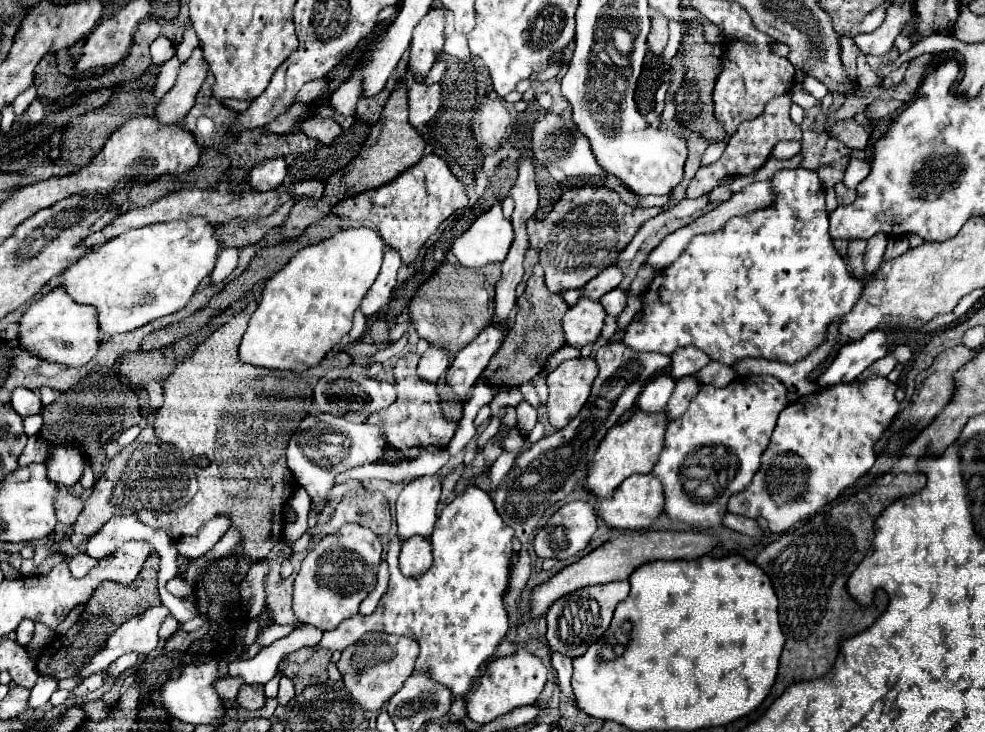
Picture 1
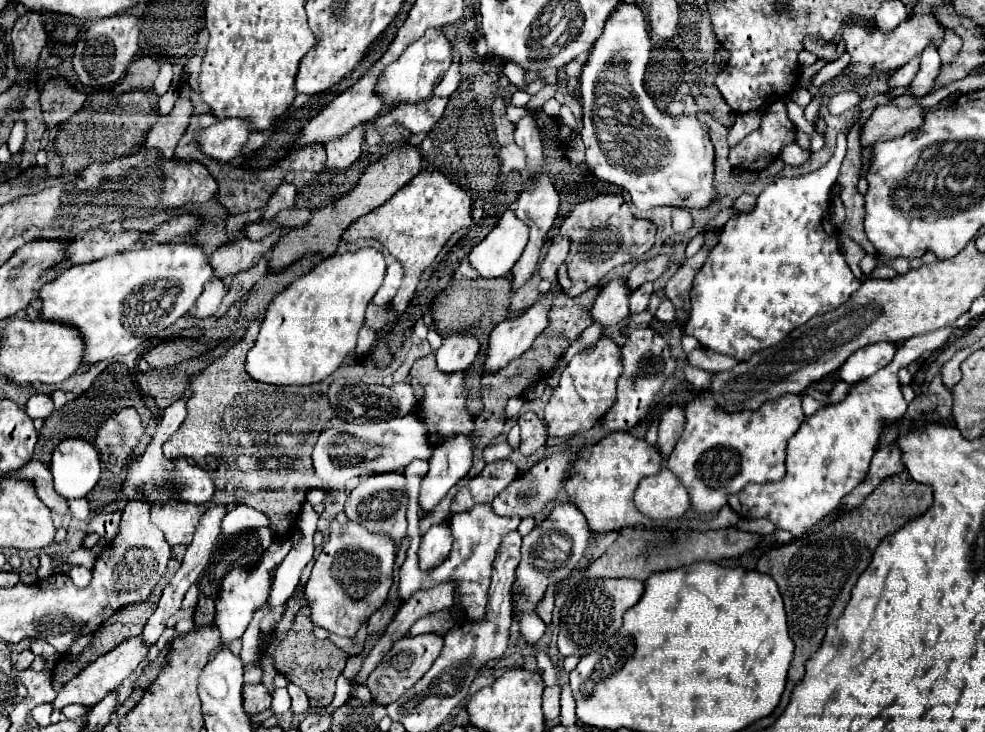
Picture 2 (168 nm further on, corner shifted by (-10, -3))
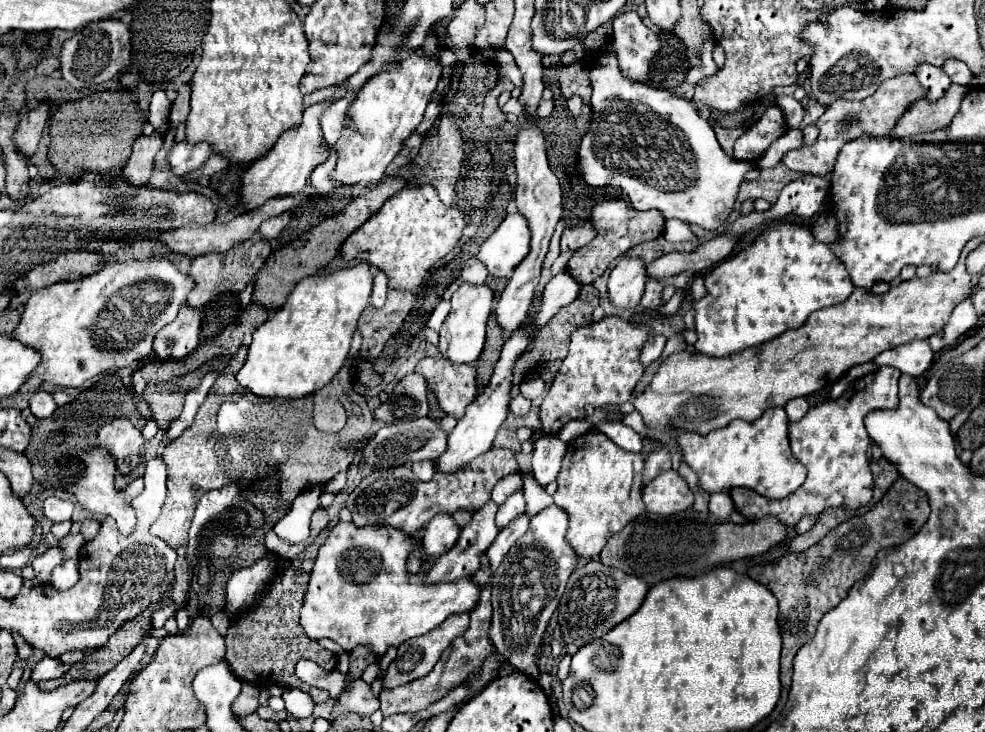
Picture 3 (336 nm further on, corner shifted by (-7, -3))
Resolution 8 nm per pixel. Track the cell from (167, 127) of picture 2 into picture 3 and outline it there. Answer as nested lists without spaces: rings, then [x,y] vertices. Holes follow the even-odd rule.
[[[153,132],[151,136],[141,134],[133,144],[131,158],[123,168],[121,176],[135,186],[147,184],[147,180],[155,170],[155,154],[163,146],[163,140],[165,140],[165,134],[159,134],[159,132]]]

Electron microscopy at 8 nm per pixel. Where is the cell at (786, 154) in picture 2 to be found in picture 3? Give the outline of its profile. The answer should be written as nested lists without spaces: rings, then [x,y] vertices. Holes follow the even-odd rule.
[[[899,76],[893,80],[885,80],[877,92],[861,102],[849,102],[849,100],[835,100],[827,106],[825,114],[821,116],[816,126],[819,128],[819,138],[813,146],[801,146],[797,150],[789,150],[783,156],[783,164],[791,170],[807,172],[807,174],[825,174],[835,164],[835,158],[841,150],[841,146],[849,140],[855,140],[859,136],[889,136],[891,128],[895,126],[901,112],[917,98],[923,98],[925,92],[911,76]]]

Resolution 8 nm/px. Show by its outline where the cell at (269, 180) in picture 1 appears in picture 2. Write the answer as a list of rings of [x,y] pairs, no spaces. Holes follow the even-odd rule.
[[[280,184],[278,190],[276,190],[276,194],[270,198],[262,220],[270,220],[278,212],[282,212],[286,208],[292,208],[294,206],[294,200],[296,200],[296,188],[292,184]]]

